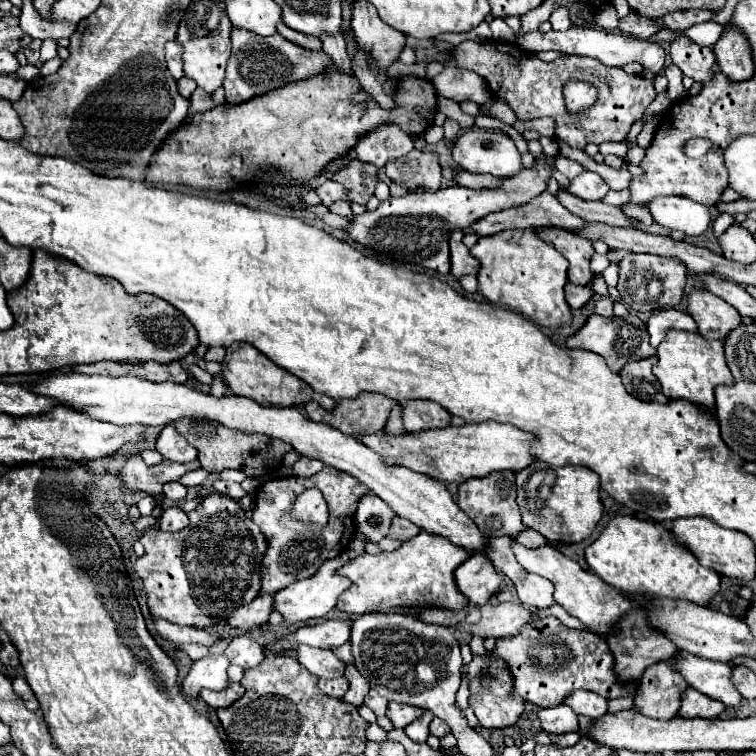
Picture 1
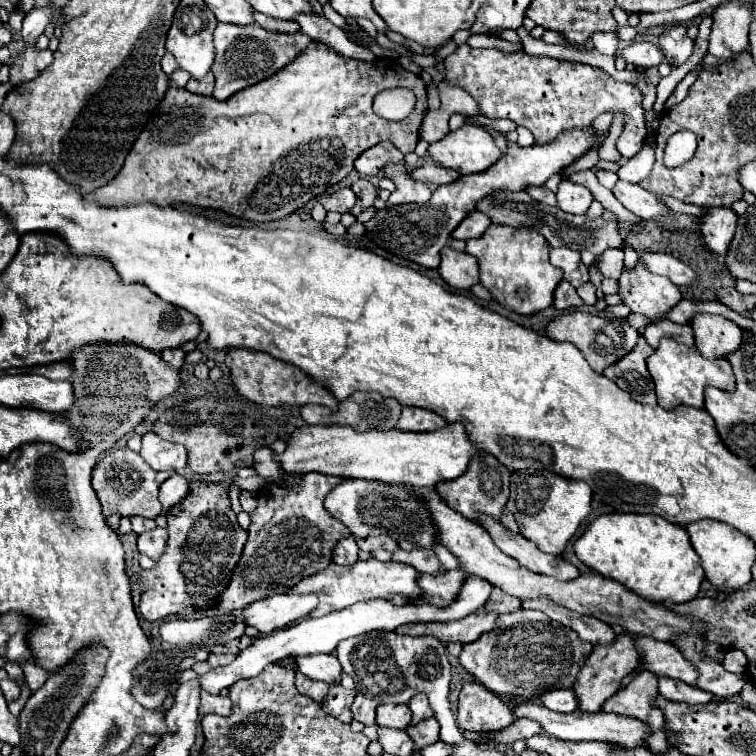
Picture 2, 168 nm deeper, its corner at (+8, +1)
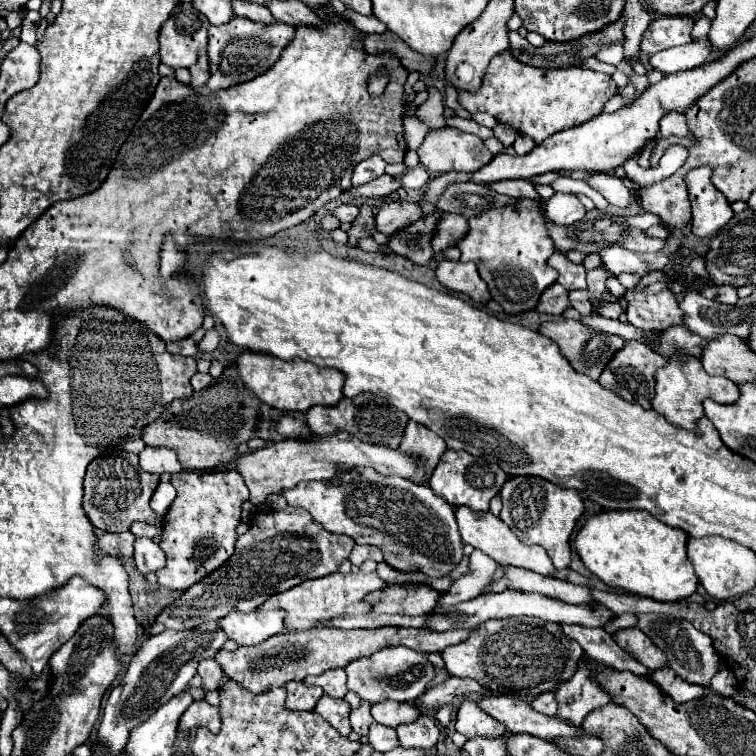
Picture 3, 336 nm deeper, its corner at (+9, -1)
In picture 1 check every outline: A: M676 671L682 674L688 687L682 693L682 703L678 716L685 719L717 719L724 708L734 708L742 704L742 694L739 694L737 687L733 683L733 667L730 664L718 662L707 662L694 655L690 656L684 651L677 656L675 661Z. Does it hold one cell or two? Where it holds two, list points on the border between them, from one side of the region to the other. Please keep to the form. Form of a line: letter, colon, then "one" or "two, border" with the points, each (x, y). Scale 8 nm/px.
A: two, border (689, 686), (721, 702), (725, 706)

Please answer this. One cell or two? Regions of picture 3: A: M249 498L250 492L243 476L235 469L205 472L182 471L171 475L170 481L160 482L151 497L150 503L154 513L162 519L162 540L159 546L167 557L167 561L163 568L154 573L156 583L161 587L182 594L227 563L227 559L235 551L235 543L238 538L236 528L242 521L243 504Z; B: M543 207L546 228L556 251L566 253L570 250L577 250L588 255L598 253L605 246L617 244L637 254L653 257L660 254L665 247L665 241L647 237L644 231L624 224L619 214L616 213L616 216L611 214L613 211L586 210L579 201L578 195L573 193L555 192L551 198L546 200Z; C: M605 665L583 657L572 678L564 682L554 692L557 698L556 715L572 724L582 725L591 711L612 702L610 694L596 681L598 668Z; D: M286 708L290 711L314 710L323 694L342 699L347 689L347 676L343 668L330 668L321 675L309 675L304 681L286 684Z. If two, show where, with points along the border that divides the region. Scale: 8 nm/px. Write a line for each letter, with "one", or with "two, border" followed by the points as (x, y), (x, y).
A: two, border (170, 481), (176, 496), (165, 513), (160, 517)
B: two, border (588, 211), (581, 219), (568, 225), (546, 219)
C: one
D: two, border (304, 680), (308, 684), (320, 686), (324, 693)

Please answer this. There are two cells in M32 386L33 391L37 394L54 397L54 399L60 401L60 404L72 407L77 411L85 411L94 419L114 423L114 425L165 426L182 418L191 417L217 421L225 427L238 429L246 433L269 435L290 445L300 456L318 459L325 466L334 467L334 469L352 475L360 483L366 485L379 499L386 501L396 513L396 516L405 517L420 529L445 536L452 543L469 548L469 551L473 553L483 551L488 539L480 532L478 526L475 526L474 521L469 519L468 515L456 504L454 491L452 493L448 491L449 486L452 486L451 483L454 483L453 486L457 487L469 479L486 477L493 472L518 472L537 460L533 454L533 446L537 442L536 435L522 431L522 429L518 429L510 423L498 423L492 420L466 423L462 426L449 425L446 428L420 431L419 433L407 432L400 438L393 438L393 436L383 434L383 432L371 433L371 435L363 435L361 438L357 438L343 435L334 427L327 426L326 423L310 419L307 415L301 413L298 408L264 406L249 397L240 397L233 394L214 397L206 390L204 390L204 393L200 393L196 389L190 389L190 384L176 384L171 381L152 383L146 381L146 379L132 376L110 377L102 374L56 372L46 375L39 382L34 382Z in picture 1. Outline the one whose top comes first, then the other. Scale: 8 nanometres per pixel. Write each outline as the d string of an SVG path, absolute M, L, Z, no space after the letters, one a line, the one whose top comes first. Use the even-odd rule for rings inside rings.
M51 373L43 380L32 384L33 391L46 397L58 399L60 404L85 411L94 419L114 423L114 425L169 425L191 417L194 419L217 421L225 427L246 433L263 433L295 449L300 456L318 459L325 466L334 467L348 473L366 485L374 495L390 505L396 516L405 517L420 529L426 529L445 536L470 552L483 551L487 537L475 526L474 521L456 504L454 491L450 493L447 484L436 481L423 473L416 473L397 464L389 464L372 448L362 443L361 438L343 435L326 423L314 421L294 407L260 405L249 397L223 395L214 397L190 389L190 384L176 384L171 381L152 383L132 376L110 377L102 374Z
M484 421L420 431L393 438L383 432L363 435L362 443L372 448L387 463L406 467L416 473L433 477L436 481L457 487L469 479L482 478L498 471L518 472L537 460L533 454L533 446L537 437L530 432L522 431L510 423Z

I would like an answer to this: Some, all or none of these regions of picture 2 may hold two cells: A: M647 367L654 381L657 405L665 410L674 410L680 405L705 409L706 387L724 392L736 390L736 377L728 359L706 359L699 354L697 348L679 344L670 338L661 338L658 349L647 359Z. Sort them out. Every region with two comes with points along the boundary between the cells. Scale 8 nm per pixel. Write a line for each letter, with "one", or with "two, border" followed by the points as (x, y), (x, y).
A: one

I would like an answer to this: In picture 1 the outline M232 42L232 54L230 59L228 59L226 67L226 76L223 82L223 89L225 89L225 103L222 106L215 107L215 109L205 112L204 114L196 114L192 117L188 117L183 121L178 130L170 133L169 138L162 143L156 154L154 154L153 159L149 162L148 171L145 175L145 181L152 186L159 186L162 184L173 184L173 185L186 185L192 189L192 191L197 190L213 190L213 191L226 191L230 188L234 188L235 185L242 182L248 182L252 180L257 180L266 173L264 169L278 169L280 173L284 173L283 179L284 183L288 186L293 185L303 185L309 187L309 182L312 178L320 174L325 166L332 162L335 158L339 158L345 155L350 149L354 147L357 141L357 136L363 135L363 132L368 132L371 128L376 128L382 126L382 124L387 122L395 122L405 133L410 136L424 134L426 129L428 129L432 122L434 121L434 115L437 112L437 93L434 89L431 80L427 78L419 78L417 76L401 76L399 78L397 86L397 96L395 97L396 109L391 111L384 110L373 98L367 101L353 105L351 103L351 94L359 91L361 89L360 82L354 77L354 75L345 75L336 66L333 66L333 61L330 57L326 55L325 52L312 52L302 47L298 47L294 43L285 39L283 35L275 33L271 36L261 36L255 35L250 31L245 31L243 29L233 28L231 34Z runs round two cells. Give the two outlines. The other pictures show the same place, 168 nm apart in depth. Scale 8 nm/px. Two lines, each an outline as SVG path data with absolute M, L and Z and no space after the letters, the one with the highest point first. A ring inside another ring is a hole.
M233 28L231 34L232 54L228 59L226 76L223 82L225 103L237 106L269 94L290 83L303 82L306 79L328 77L333 70L333 61L325 52L312 52L275 33L271 36L255 35L250 31Z
M336 66L328 77L306 79L303 82L290 83L289 86L279 88L269 94L262 94L259 98L252 98L250 102L230 106L222 106L188 117L178 130L170 133L169 138L162 143L153 159L149 162L145 181L152 186L162 184L186 185L197 190L226 191L242 182L257 180L266 173L264 169L278 169L284 173L284 183L288 186L303 185L309 187L312 178L320 174L325 166L335 158L345 155L354 147L357 136L363 135L371 128L382 126L387 122L395 122L410 136L424 134L437 112L437 93L431 80L417 76L401 76L397 84L395 97L396 109L384 110L373 98L353 105L351 94L361 89L360 82L354 75L345 75Z

